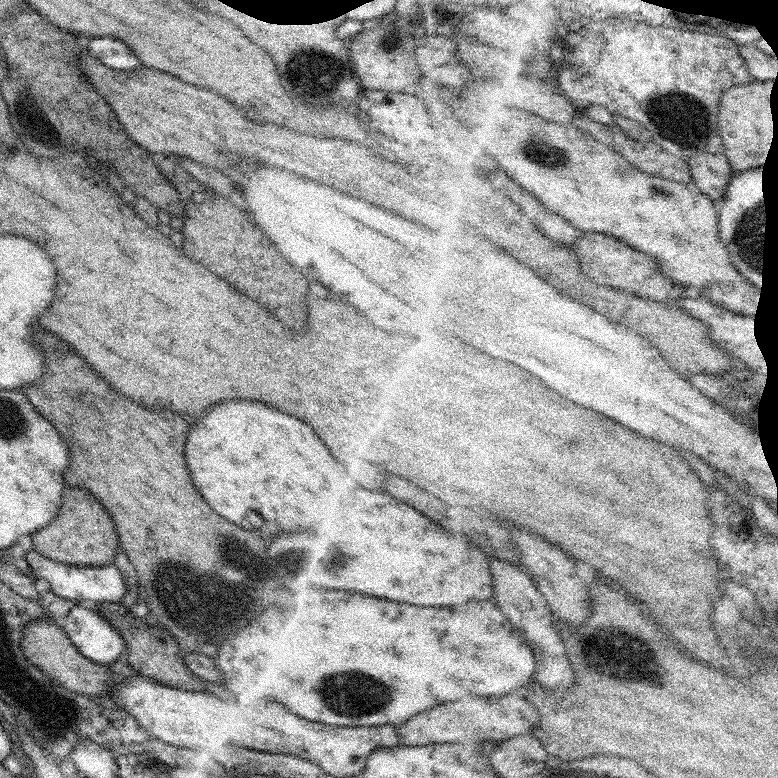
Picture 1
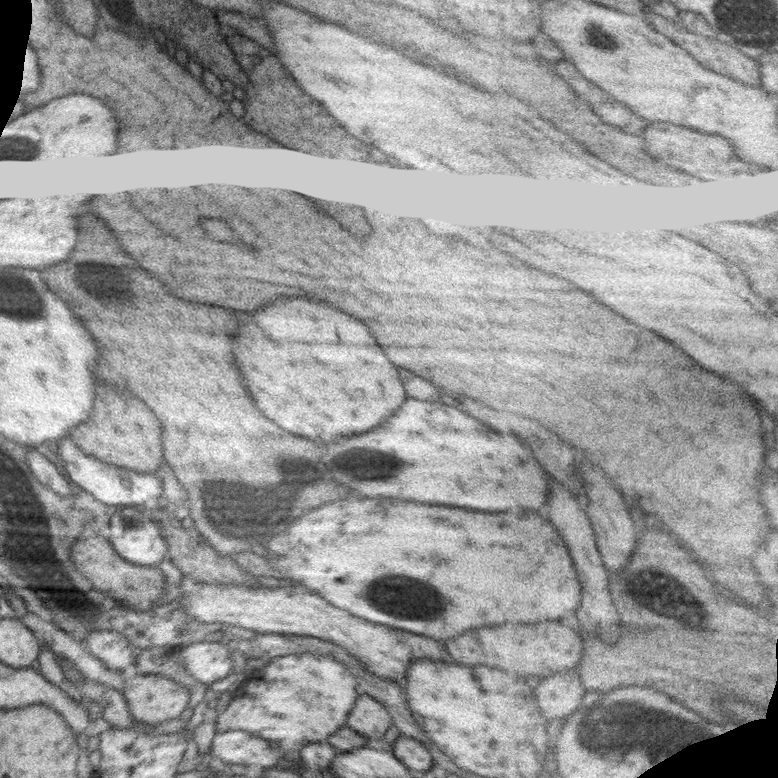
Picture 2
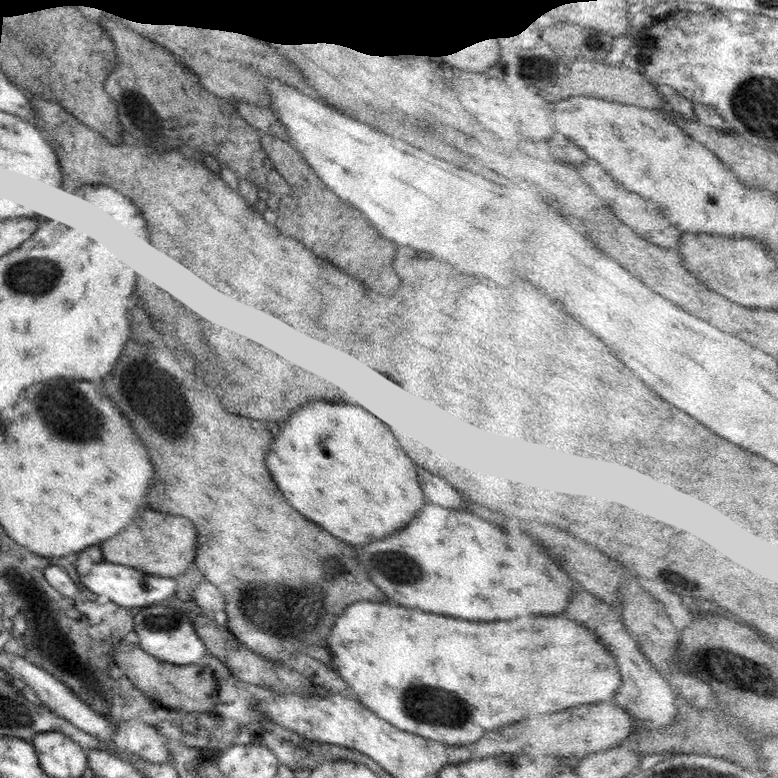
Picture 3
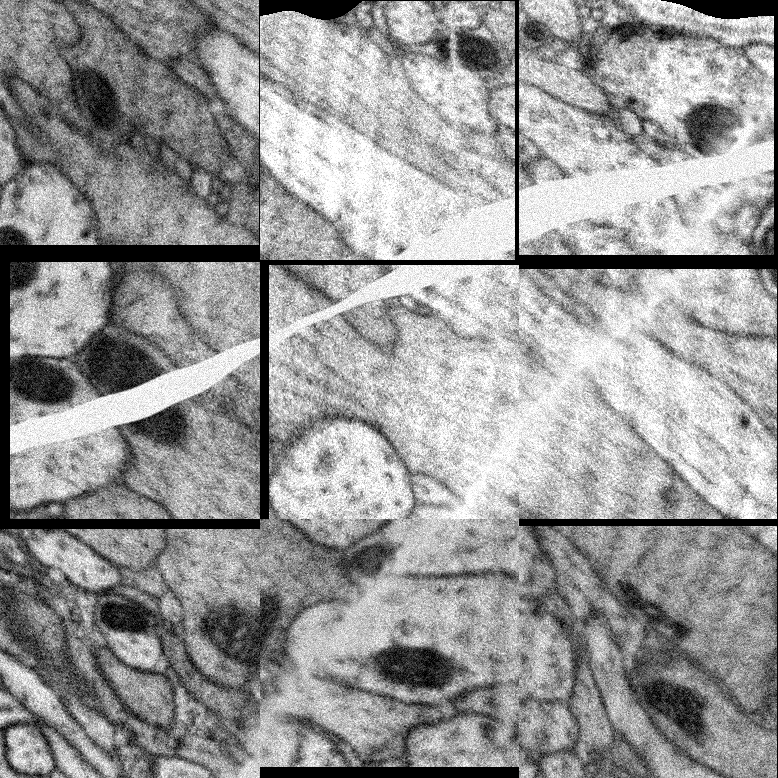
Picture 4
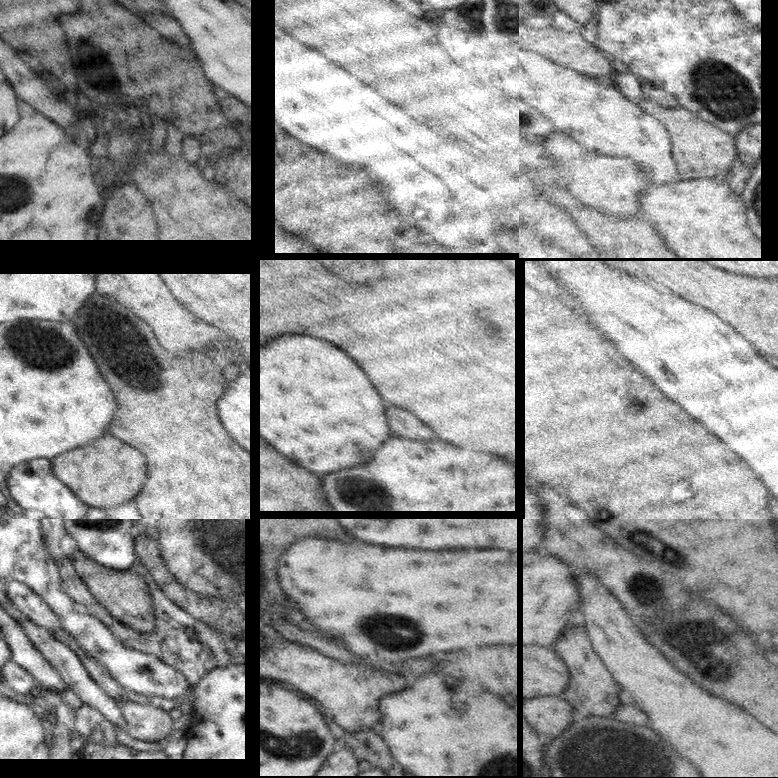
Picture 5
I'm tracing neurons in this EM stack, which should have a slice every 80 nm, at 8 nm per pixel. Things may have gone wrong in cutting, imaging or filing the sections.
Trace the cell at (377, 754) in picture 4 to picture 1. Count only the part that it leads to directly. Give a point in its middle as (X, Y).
(198, 720)

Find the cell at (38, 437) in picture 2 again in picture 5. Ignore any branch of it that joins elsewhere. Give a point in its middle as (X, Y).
(25, 392)

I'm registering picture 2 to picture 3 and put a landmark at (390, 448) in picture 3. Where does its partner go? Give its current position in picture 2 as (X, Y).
(377, 355)

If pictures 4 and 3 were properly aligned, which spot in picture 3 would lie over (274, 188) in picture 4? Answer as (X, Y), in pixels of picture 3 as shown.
(323, 191)

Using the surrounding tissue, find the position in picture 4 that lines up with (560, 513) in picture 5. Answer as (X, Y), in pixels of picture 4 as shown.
(577, 570)

